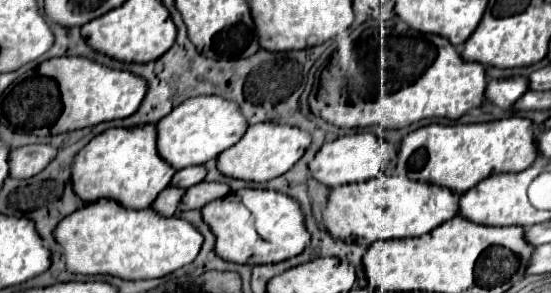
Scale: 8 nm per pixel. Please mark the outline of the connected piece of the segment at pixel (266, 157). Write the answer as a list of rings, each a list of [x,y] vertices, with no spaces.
[[[275,123],[249,125],[247,133],[241,137],[241,141],[237,141],[235,145],[231,145],[231,149],[225,149],[223,153],[219,153],[219,157],[217,157],[217,169],[225,177],[265,183],[265,181],[269,181],[273,177],[279,177],[285,171],[289,171],[301,159],[303,151],[309,145],[311,145],[309,133],[305,133],[305,131],[297,129],[297,127],[275,125]]]

